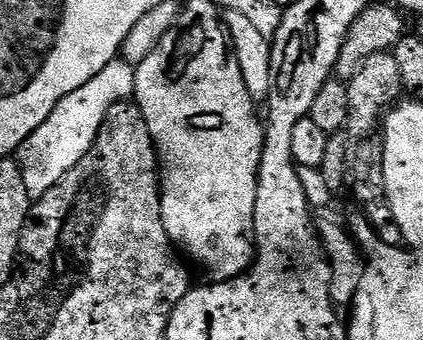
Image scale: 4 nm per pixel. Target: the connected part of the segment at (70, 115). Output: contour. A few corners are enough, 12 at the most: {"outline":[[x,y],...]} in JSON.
{"outline":[[123,60],[50,111],[18,150],[29,198],[91,151],[125,96]]}

